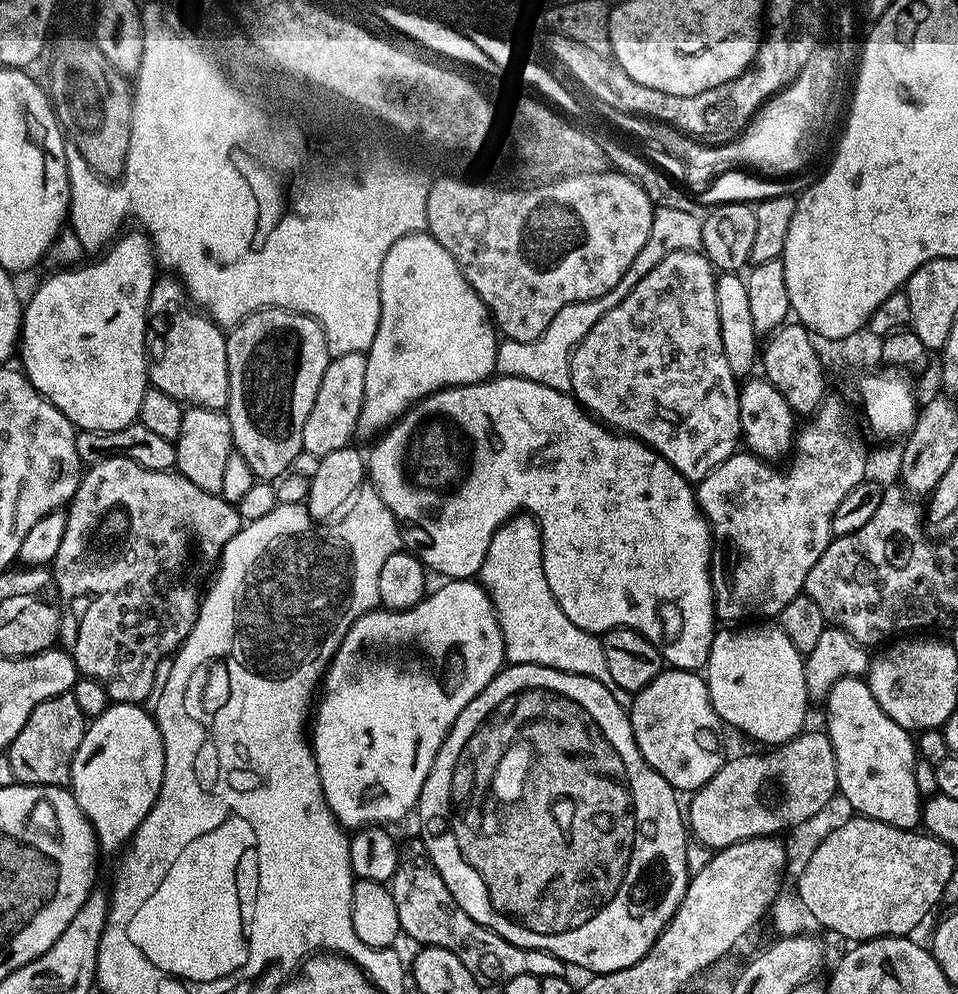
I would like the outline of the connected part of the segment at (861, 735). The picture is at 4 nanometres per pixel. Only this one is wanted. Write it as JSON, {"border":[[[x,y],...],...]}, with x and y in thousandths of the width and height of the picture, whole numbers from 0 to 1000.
{"border":[[[884,680],[866,694],[863,704],[859,705],[860,728],[866,746],[871,751],[871,763],[875,771],[876,800],[890,814],[895,821],[906,821],[909,825],[925,827],[934,833],[952,835],[962,825],[962,802],[958,795],[958,787],[954,787],[958,758],[953,737],[949,733],[937,730],[921,710],[916,710],[916,702],[908,694],[905,683],[896,680]]]}

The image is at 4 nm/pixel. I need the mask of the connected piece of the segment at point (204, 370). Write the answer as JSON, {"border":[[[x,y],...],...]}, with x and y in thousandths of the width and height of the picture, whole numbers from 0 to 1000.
{"border":[[[164,281],[159,287],[159,295],[154,301],[154,332],[152,335],[154,385],[158,389],[177,396],[177,400],[188,403],[193,408],[237,411],[240,400],[240,376],[236,364],[238,340],[235,331],[222,324],[220,318],[201,309],[187,281],[175,281],[180,282]]]}

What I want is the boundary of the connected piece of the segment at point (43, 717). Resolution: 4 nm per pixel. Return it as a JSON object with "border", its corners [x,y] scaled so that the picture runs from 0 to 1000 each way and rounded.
{"border":[[[74,695],[35,710],[27,728],[6,756],[18,786],[23,789],[70,790],[75,784],[77,759],[86,746],[89,731],[90,722],[86,714],[81,714],[81,706],[77,706]]]}

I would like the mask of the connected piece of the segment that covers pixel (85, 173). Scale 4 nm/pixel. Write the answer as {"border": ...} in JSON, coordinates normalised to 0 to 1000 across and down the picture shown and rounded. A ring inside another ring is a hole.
{"border":[[[72,155],[66,158],[65,164],[69,167],[69,179],[73,191],[70,224],[81,237],[81,242],[88,248],[89,255],[103,255],[112,251],[118,238],[126,232],[125,224],[130,224],[135,220],[125,203],[125,197],[129,193],[116,180],[101,177],[92,168],[90,159]]]}

